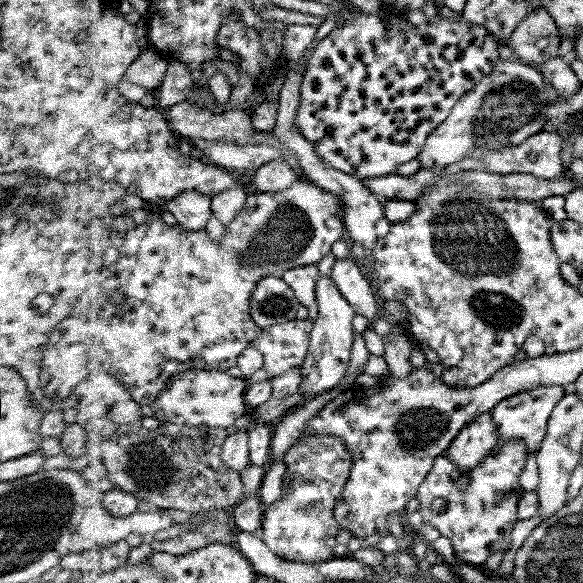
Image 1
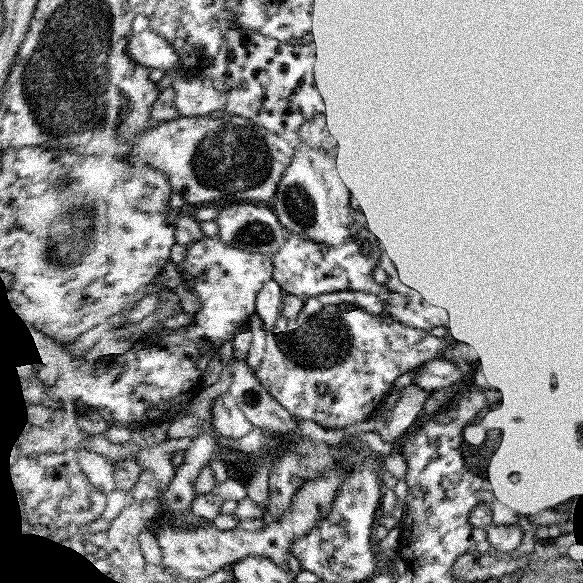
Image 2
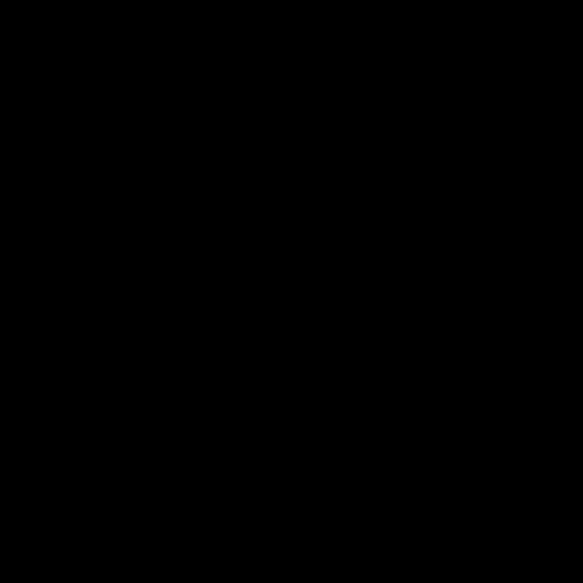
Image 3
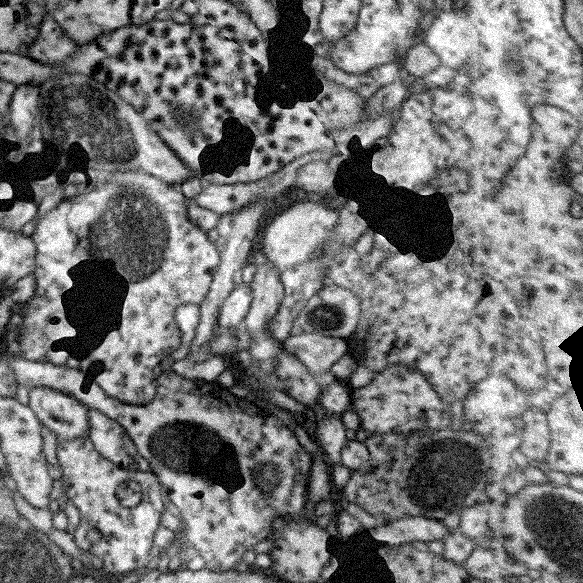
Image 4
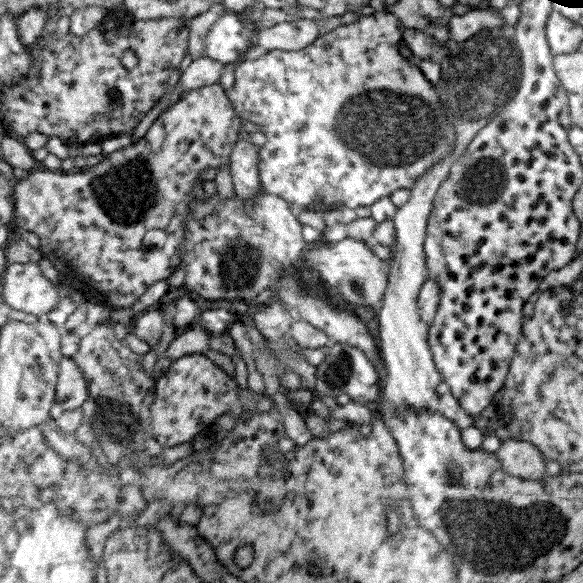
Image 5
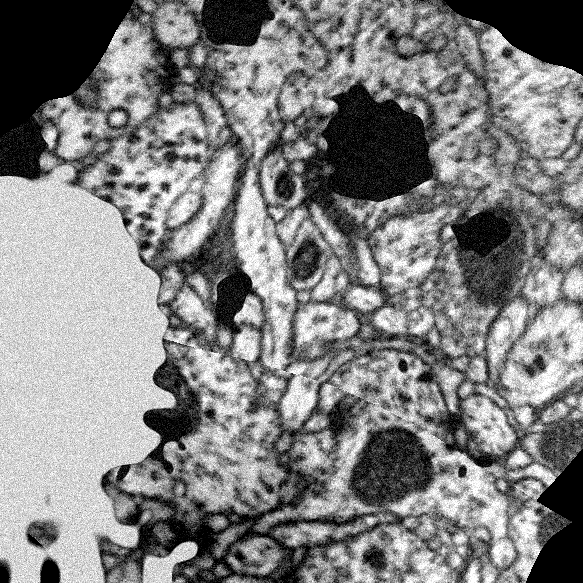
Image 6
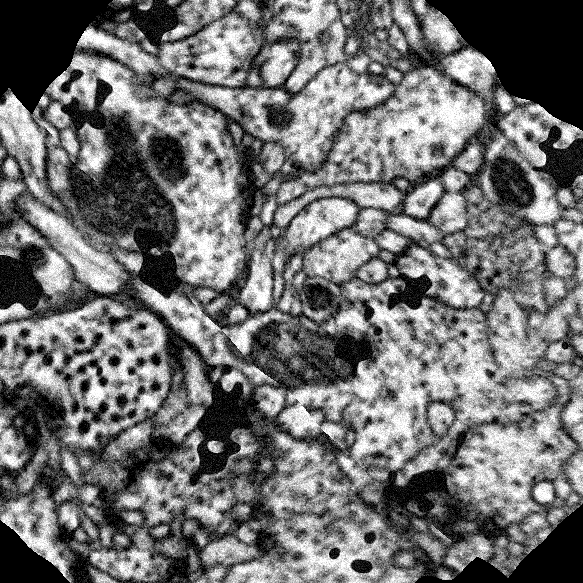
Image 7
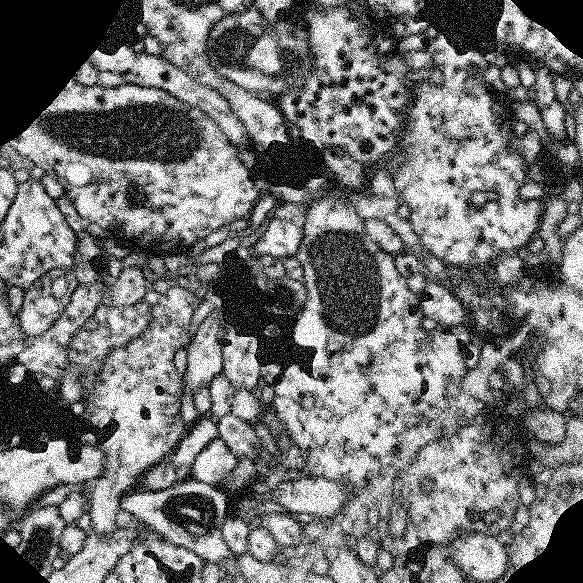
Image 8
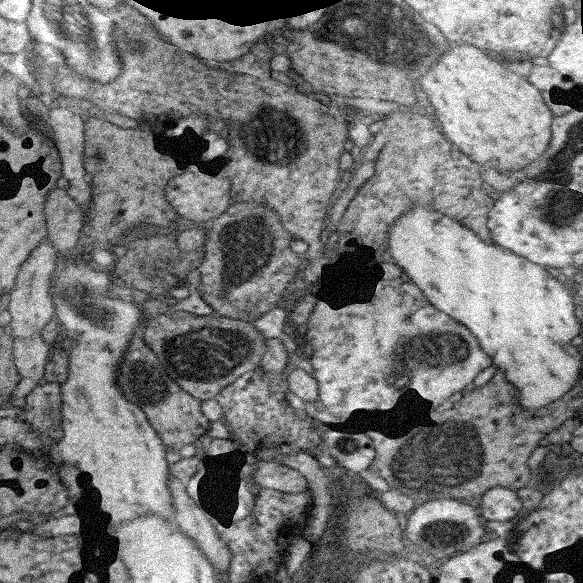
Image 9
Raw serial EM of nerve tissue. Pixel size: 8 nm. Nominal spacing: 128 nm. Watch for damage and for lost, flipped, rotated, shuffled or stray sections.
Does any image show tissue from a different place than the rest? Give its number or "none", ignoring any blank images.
9

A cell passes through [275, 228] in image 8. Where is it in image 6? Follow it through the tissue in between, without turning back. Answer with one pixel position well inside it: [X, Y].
[246, 347]

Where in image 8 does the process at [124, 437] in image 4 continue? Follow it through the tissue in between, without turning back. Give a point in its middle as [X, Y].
[45, 301]

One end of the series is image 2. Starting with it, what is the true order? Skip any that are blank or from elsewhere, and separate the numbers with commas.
2, 5, 6, 4, 1, 7, 8

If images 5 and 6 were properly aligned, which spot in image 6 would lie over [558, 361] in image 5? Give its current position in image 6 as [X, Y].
[89, 92]

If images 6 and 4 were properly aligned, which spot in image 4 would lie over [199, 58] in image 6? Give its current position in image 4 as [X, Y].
[428, 78]

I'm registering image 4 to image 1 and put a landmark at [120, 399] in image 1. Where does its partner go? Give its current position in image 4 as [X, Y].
[473, 410]

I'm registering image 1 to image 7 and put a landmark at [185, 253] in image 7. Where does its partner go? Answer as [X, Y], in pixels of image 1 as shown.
[424, 250]

